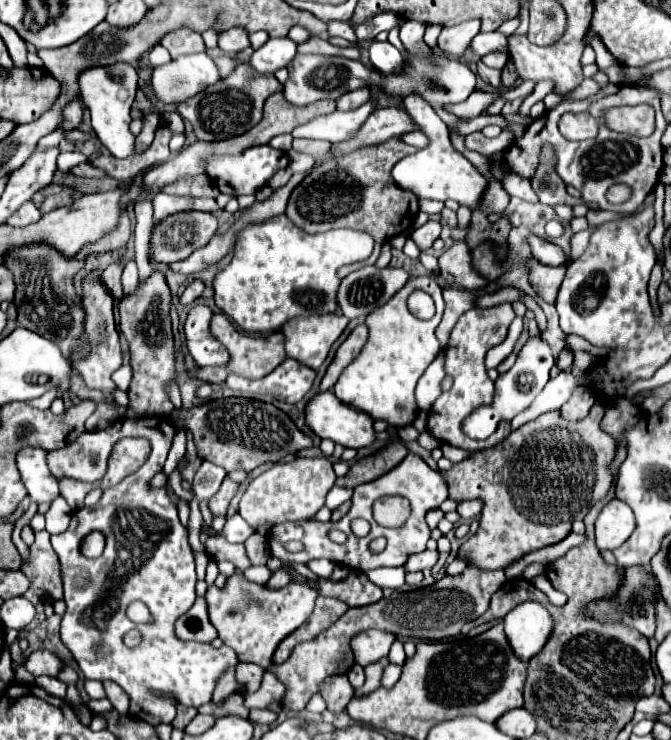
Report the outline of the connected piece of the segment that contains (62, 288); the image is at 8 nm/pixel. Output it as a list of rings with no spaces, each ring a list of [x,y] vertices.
[[[124,210],[118,228],[114,228],[112,234],[98,240],[96,244],[84,246],[80,250],[80,254],[76,254],[70,260],[62,258],[62,254],[58,254],[56,250],[52,250],[48,246],[30,246],[26,250],[12,252],[12,258],[6,260],[6,266],[14,272],[14,280],[16,280],[14,302],[18,308],[18,324],[44,338],[54,340],[60,346],[60,350],[68,356],[82,332],[82,322],[84,322],[84,310],[80,304],[80,296],[72,288],[72,276],[82,268],[82,262],[84,262],[88,250],[90,252],[118,250],[118,248],[126,246],[128,238],[130,238],[130,220]]]

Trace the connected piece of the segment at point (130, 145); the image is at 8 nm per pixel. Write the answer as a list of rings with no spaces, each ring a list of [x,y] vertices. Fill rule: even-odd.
[[[112,64],[104,68],[90,68],[84,70],[78,78],[80,90],[82,90],[82,102],[86,102],[90,114],[92,114],[92,128],[98,136],[98,140],[110,150],[116,158],[128,158],[136,152],[136,136],[130,132],[130,106],[134,102],[136,86],[138,86],[138,74],[136,68],[130,64]]]

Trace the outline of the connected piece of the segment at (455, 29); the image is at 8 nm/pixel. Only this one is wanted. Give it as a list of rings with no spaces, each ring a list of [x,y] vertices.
[[[476,20],[442,28],[442,34],[438,38],[438,48],[448,56],[462,56],[478,32],[480,32],[480,22]]]

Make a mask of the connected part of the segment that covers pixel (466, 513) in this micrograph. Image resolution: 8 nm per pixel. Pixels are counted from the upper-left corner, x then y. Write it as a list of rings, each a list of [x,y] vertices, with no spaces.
[[[463,501],[458,504],[456,512],[460,514],[462,520],[472,520],[472,518],[476,518],[480,514],[482,506],[483,503],[481,501]]]

